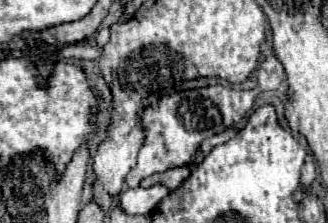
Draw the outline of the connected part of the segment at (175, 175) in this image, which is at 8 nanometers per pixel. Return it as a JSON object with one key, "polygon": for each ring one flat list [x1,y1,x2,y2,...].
{"polygon":[[186,165,186,167,174,167,174,169,170,169,170,171,164,171,162,175,150,175,150,177,146,177,146,179,142,179,140,185,142,185,142,187,150,187,150,185,154,185,154,183,164,183,169,191,173,191,176,187,182,185,182,181,184,181,188,175,190,175,190,167,188,167,188,165]]}

